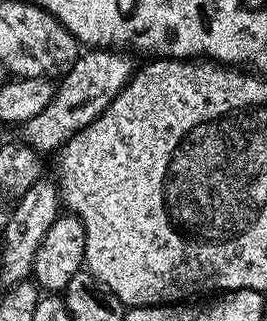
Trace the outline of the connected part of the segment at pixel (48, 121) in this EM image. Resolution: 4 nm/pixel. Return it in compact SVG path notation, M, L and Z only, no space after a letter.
M118 49L87 50L85 54L78 58L76 65L72 65L70 72L57 84L57 91L48 107L38 116L28 120L27 123L21 124L21 138L24 142L33 151L39 153L51 151L51 153L54 153L64 146L73 135L80 133L88 125L92 125L92 121L96 121L96 117L100 117L100 113L104 113L104 109L108 109L108 105L112 105L114 98L126 88L136 70L136 63L133 63L126 55L129 54Z

